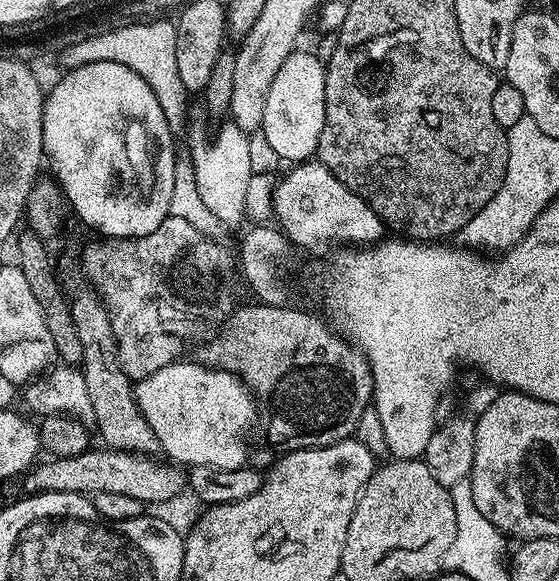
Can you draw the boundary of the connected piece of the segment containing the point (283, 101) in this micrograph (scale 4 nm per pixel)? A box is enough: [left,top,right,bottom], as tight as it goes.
[259,49,326,165]

